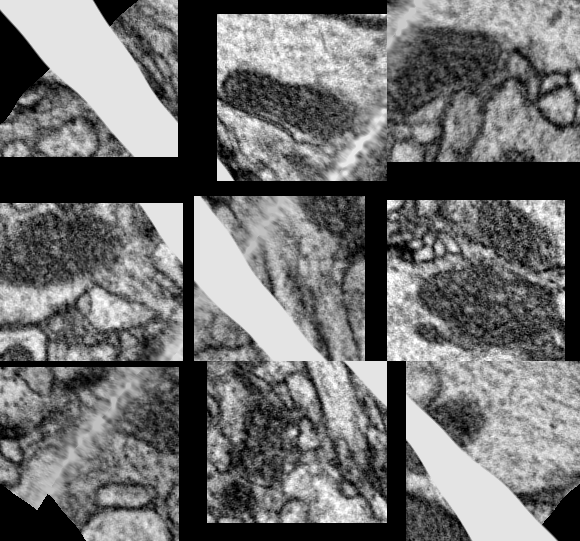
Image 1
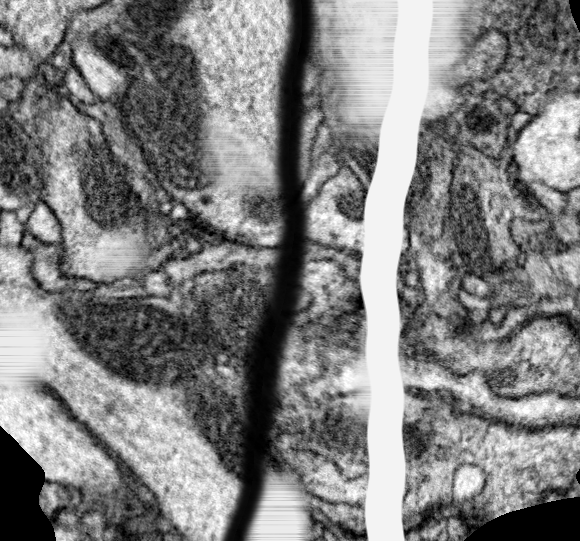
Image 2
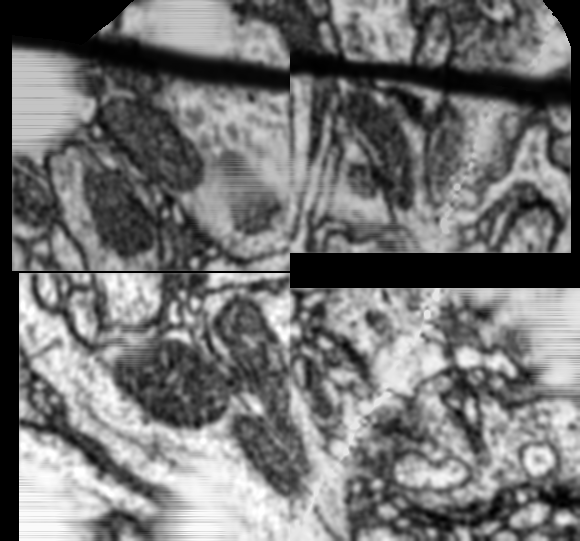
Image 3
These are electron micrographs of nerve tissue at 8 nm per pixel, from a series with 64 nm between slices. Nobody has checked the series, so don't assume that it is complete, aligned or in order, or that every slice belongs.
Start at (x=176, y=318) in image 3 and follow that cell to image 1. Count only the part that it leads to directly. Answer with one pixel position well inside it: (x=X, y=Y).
(x=431, y=131)

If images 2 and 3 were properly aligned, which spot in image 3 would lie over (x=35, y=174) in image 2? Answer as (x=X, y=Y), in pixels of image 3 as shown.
(x=41, y=196)

